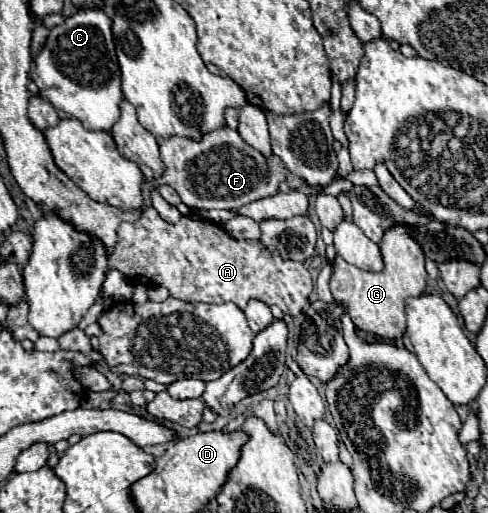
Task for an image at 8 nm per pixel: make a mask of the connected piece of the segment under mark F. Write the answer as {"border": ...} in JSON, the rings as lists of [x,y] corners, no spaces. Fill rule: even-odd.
{"border":[[[227,125],[201,135],[201,139],[177,135],[167,137],[159,141],[159,151],[165,171],[161,177],[143,181],[145,209],[151,207],[151,189],[161,185],[173,187],[181,201],[191,209],[235,209],[245,203],[275,195],[279,185],[287,181],[289,175],[289,169],[277,155],[261,155],[241,139],[237,129]]]}

